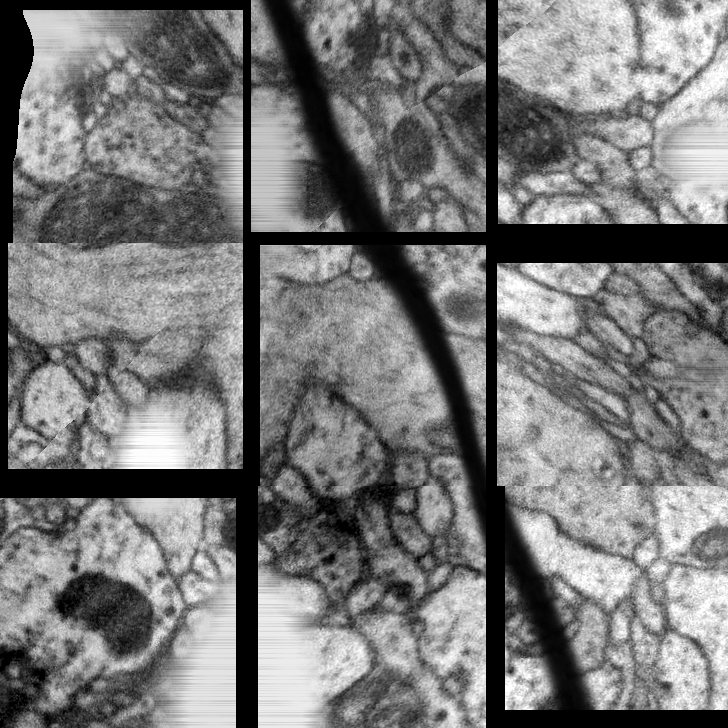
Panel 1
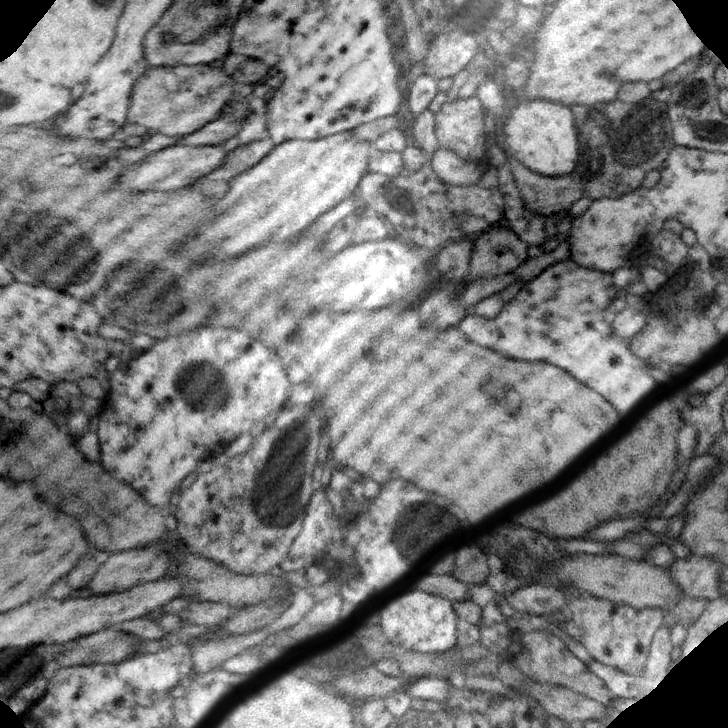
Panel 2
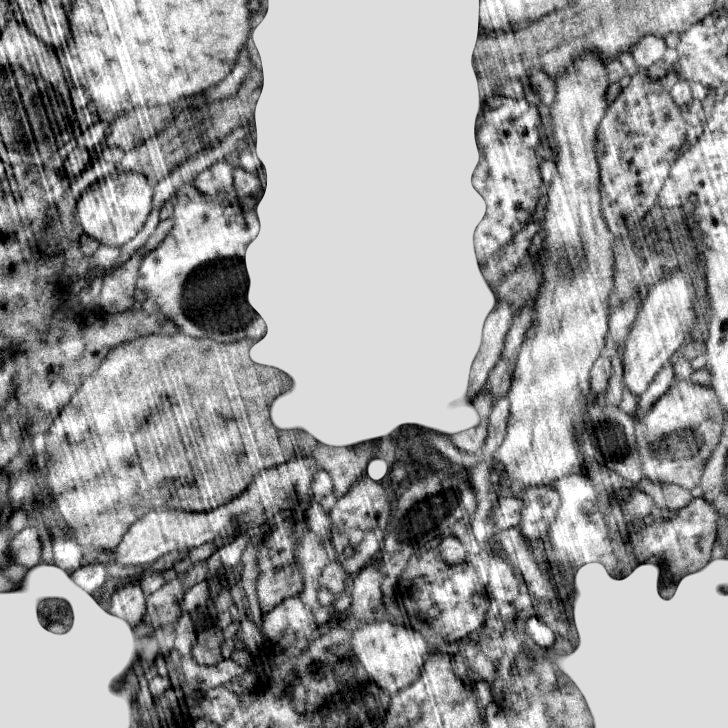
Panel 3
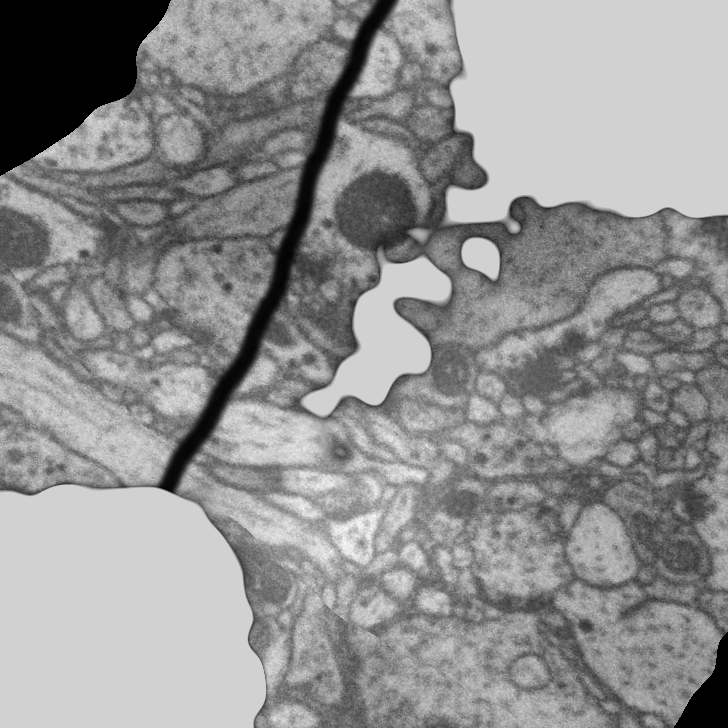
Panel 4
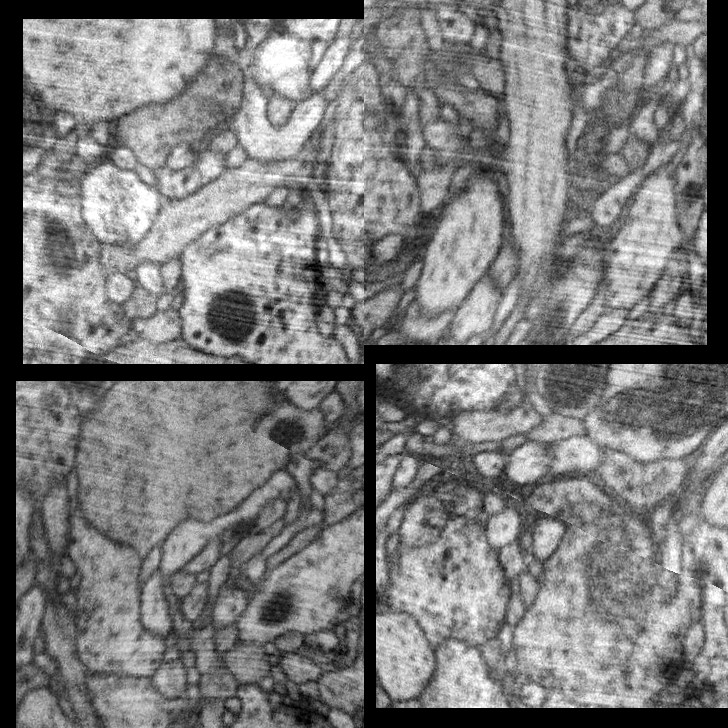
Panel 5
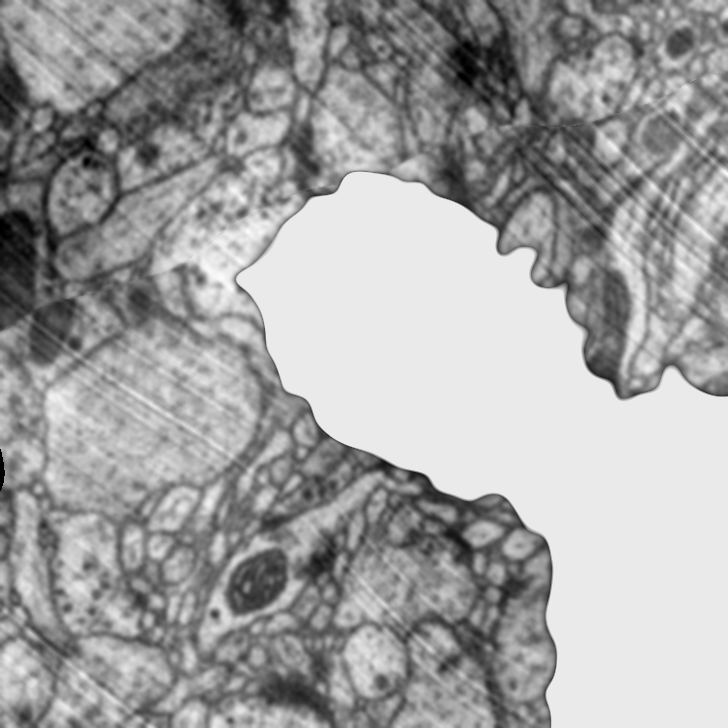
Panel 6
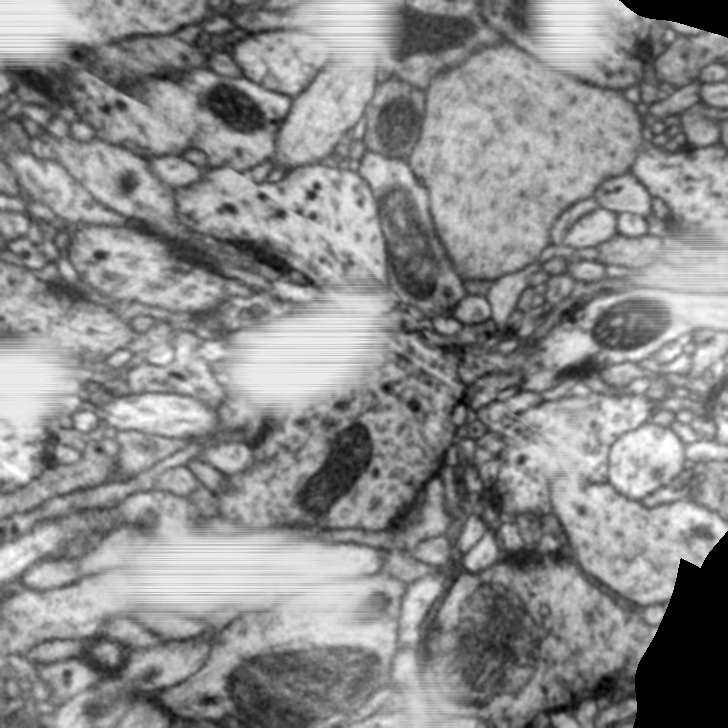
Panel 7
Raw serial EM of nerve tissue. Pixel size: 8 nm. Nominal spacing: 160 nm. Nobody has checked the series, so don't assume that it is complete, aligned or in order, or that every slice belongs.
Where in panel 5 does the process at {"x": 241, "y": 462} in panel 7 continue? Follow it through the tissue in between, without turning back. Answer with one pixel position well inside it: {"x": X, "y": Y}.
{"x": 474, "y": 318}

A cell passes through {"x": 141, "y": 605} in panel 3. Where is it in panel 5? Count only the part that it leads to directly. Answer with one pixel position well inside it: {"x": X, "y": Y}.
{"x": 156, "y": 616}

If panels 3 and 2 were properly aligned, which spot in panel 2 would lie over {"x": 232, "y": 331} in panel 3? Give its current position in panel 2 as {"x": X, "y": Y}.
{"x": 444, "y": 498}

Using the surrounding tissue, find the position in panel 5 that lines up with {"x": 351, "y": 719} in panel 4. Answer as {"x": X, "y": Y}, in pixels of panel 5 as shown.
{"x": 659, "y": 552}

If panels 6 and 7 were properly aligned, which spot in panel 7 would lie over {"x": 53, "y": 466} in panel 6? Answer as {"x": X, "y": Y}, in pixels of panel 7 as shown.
{"x": 594, "y": 104}

